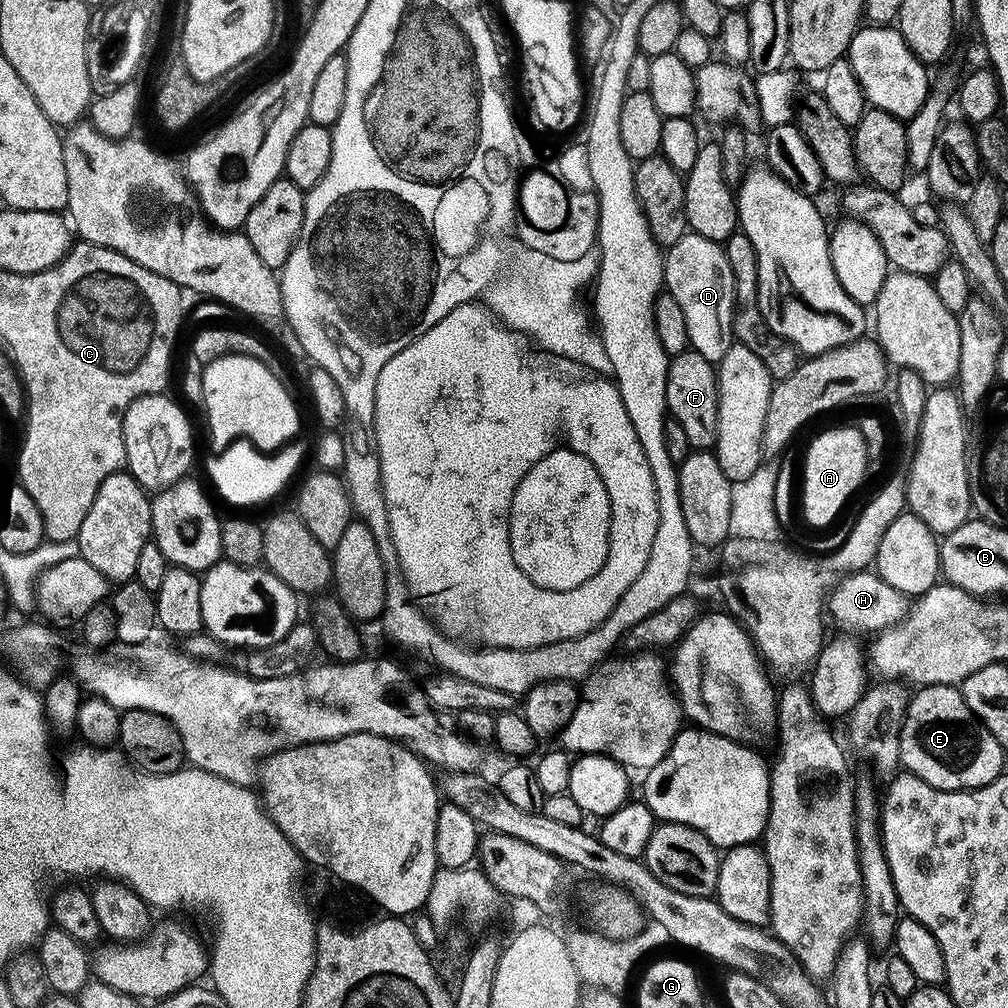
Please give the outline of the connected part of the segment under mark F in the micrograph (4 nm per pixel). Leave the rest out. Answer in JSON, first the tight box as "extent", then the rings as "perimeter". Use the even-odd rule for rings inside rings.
{"extent":[666,350,718,449],"perimeter":[[[691,350],[671,357],[666,374],[666,402],[668,403],[667,415],[682,426],[693,449],[715,449],[718,430],[718,382],[716,364],[713,361],[702,358],[702,354]]]}

